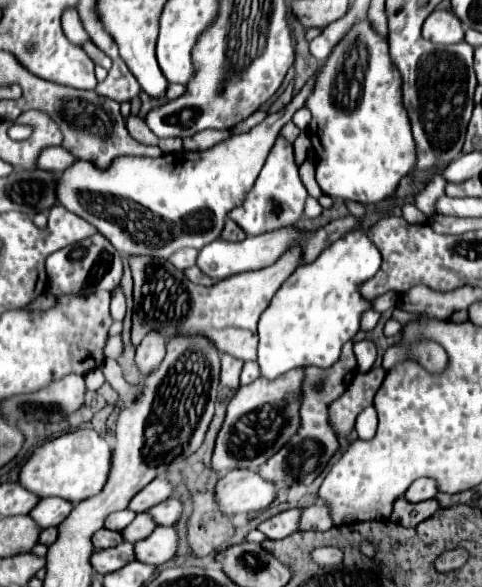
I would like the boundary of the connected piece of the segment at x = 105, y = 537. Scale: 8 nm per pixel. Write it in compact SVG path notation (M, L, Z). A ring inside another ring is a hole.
M99 529L95 535L93 535L93 545L97 547L97 549L107 549L107 547L115 547L115 545L119 545L123 539L121 539L121 535L117 533L117 531L109 531L109 529Z

